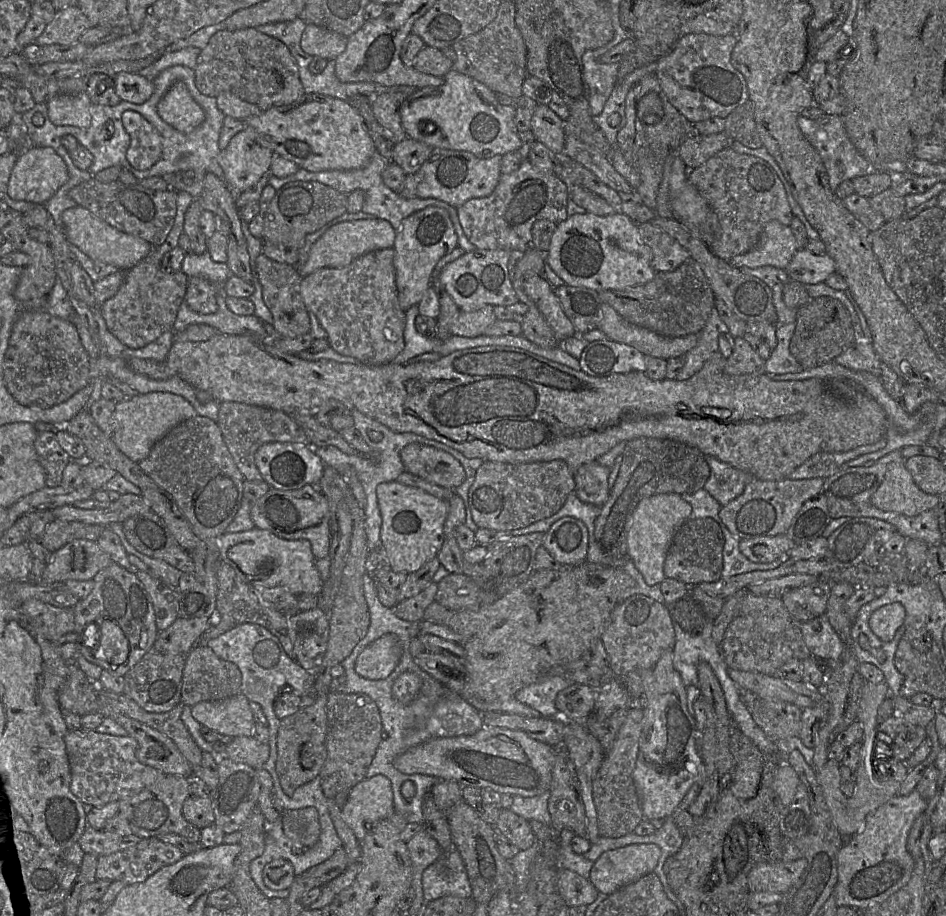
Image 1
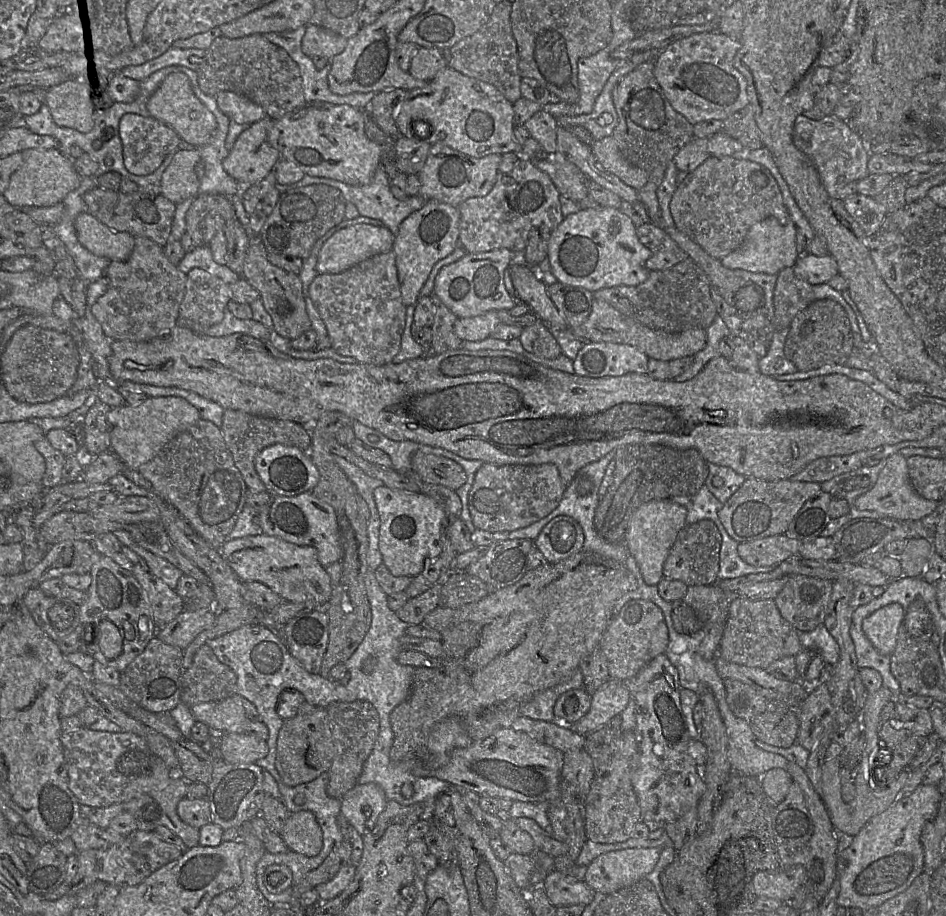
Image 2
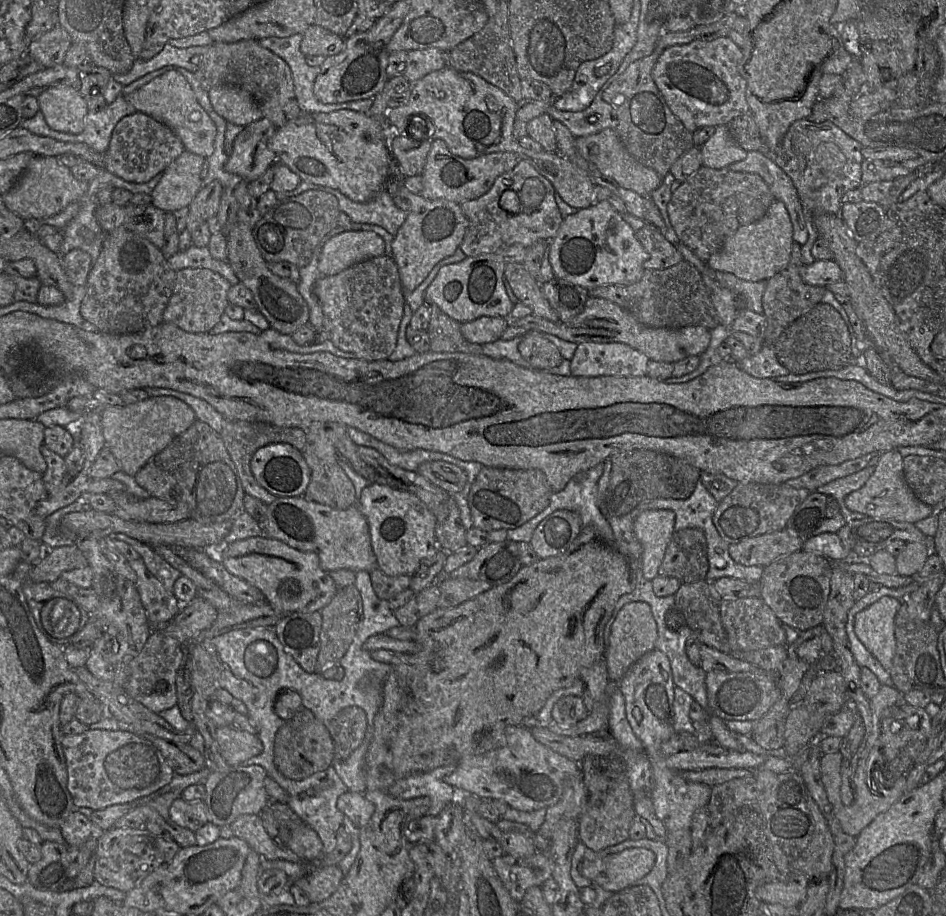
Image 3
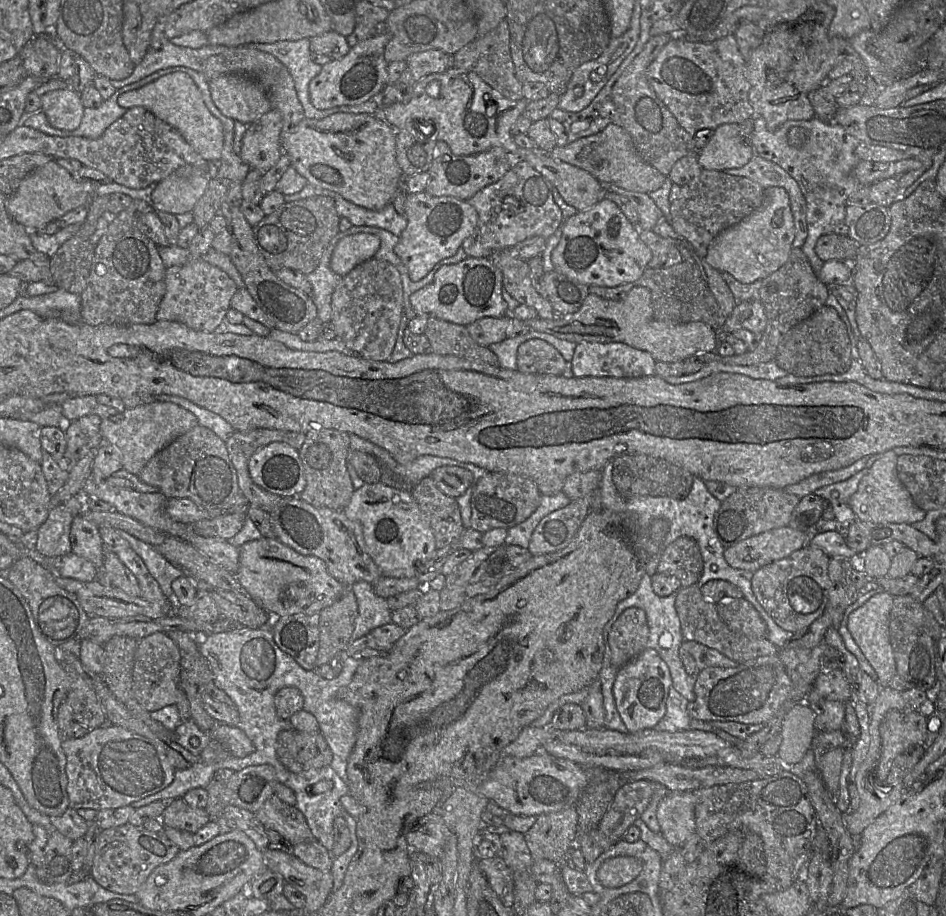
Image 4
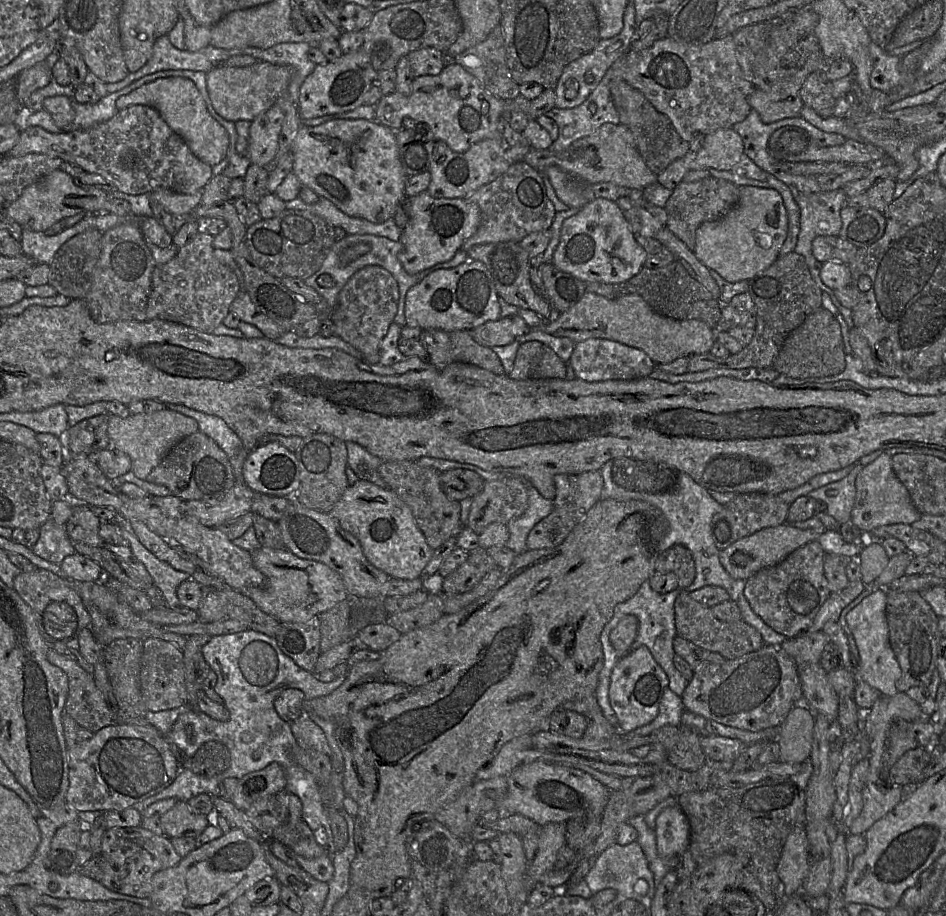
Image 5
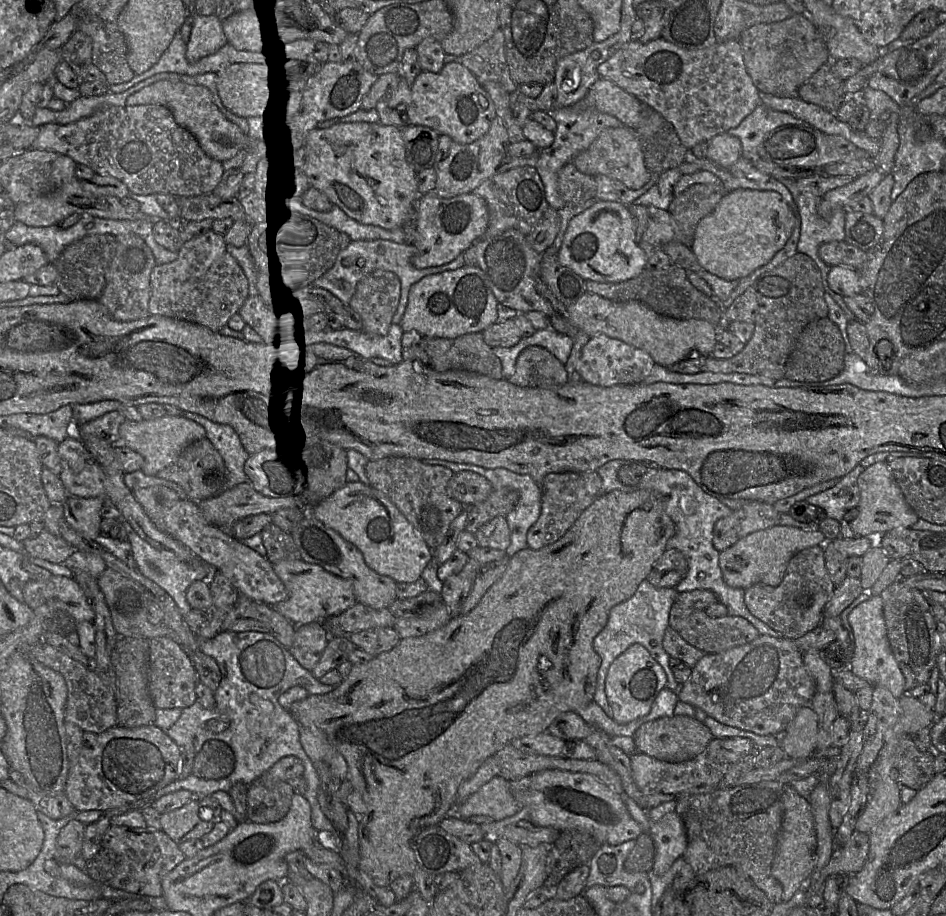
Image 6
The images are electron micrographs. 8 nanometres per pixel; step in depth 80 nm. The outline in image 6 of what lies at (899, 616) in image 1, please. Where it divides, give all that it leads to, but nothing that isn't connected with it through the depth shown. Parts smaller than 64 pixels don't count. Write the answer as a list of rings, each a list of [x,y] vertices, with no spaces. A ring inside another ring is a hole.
[[[872,595],[868,600],[856,606],[848,616],[848,622],[854,634],[855,647],[848,668],[857,677],[873,686],[888,689],[894,697],[905,694],[904,677],[893,656],[887,636],[881,595]]]

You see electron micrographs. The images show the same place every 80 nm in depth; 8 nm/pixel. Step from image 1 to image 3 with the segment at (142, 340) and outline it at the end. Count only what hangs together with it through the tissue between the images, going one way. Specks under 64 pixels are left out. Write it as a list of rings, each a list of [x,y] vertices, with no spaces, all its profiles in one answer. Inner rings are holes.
[[[124,227],[105,232],[105,239],[95,263],[91,266],[86,294],[81,302],[81,316],[100,332],[123,335],[141,333],[163,322],[163,314],[171,298],[176,271],[171,269],[161,249],[148,239]]]

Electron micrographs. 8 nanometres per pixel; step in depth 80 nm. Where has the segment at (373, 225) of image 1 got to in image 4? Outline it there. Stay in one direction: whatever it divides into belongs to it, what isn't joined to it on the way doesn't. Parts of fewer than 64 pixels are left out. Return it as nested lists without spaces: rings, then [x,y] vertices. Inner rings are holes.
[[[358,233],[346,236],[332,251],[330,269],[343,277],[358,264],[372,259],[379,246],[380,239],[372,234]]]

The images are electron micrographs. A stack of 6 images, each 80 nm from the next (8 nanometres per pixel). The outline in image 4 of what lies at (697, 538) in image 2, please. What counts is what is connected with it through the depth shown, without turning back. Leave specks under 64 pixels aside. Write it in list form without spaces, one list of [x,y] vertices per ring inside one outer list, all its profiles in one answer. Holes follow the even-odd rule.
[[[681,536],[662,550],[657,573],[675,576],[684,588],[698,583],[703,566],[698,543],[690,537]]]

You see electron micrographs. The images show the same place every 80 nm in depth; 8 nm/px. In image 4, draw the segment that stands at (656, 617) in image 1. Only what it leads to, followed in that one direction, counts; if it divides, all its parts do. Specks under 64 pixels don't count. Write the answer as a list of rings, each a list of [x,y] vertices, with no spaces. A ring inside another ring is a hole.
[[[630,607],[624,610],[608,634],[611,662],[621,668],[646,648],[649,627],[644,610]]]

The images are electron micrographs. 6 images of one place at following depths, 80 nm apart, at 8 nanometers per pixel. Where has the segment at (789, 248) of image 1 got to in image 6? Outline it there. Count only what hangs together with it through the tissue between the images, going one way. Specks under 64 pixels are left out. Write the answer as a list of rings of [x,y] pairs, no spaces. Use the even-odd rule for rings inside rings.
[[[739,188],[728,192],[715,210],[700,221],[691,249],[703,269],[725,280],[739,280],[770,262],[787,244],[798,223],[799,217],[796,210],[780,193]]]

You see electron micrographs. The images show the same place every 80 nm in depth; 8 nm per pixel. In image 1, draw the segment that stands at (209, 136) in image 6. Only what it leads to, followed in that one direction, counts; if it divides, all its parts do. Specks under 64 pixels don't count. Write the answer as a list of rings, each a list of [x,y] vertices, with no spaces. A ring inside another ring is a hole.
[[[182,81],[171,86],[159,101],[157,111],[166,123],[183,133],[191,132],[205,119],[204,110]]]

